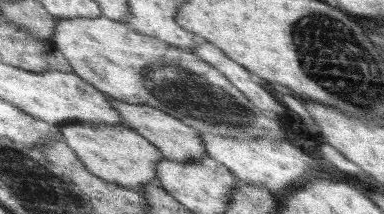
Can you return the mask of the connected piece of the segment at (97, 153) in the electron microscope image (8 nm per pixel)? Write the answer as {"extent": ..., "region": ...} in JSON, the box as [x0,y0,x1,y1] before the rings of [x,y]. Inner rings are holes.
{"extent":[59,122,164,192],"region":[[[73,122],[72,124],[59,124],[59,131],[63,135],[64,143],[87,167],[87,170],[107,182],[123,186],[127,190],[139,192],[141,184],[156,182],[157,164],[164,160],[162,152],[143,138],[137,131],[127,126],[107,126],[107,124],[85,124]]]}

